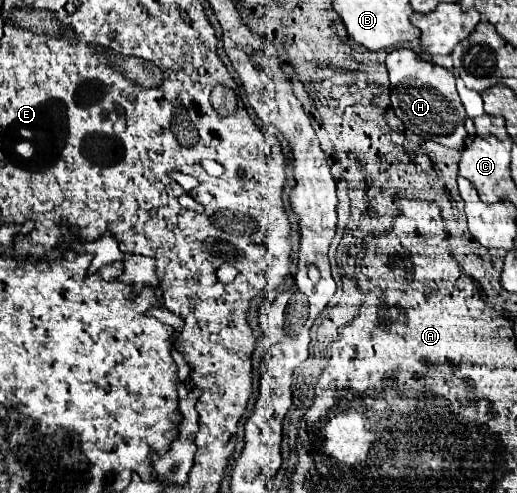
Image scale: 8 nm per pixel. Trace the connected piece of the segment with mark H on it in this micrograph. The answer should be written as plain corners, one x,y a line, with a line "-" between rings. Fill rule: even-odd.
397,48
389,52
385,64
391,80
391,104
397,118
405,124
405,128
417,132
417,136
425,140
439,142
447,148
461,148
467,138
465,124
463,124
465,110
457,96
455,78
451,70
427,62
419,54
407,48

